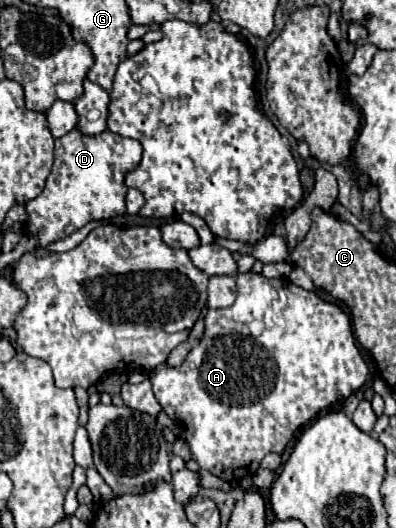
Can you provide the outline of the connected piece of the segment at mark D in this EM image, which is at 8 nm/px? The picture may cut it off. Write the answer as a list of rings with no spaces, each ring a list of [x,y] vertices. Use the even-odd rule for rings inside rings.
[[[74,128],[72,132],[56,140],[54,154],[54,168],[46,180],[42,194],[26,204],[26,212],[30,212],[26,234],[30,224],[30,234],[40,240],[40,246],[48,246],[50,242],[70,236],[92,220],[126,214],[124,198],[128,188],[124,184],[124,176],[140,162],[142,146],[138,140],[118,136],[110,130],[104,130],[100,136],[84,136]]]

